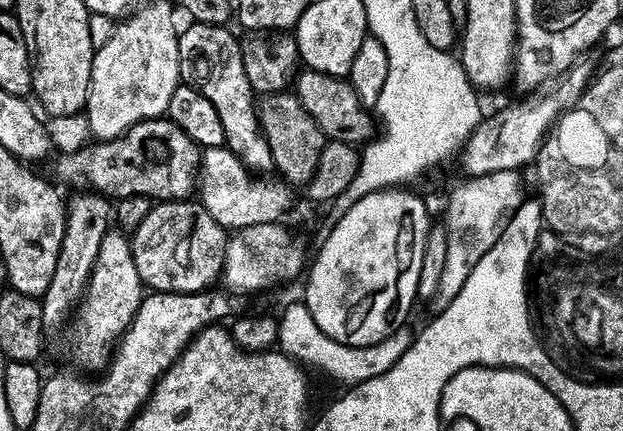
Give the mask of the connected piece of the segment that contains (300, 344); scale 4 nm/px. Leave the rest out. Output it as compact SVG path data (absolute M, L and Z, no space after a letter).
M302 300L285 306L283 314L278 314L277 320L279 323L278 348L288 357L300 363L306 363L308 366L311 364L313 368L328 373L333 380L340 381L343 387L365 385L369 379L389 371L389 367L393 367L393 363L397 363L401 355L405 355L405 351L411 346L413 340L410 328L404 327L372 345L353 347L345 343L337 343L329 335L325 335L321 327L317 327L309 307Z

